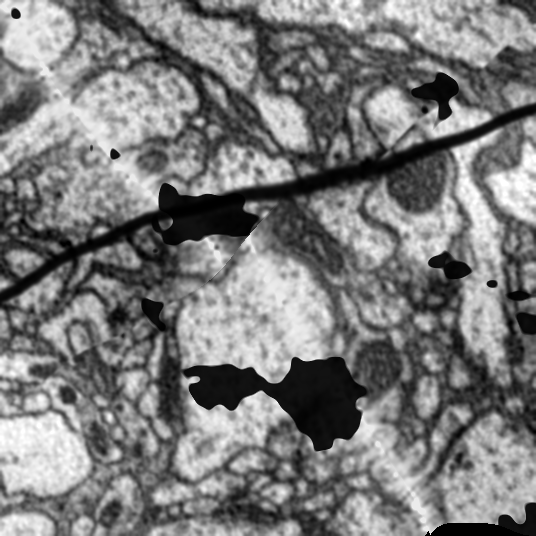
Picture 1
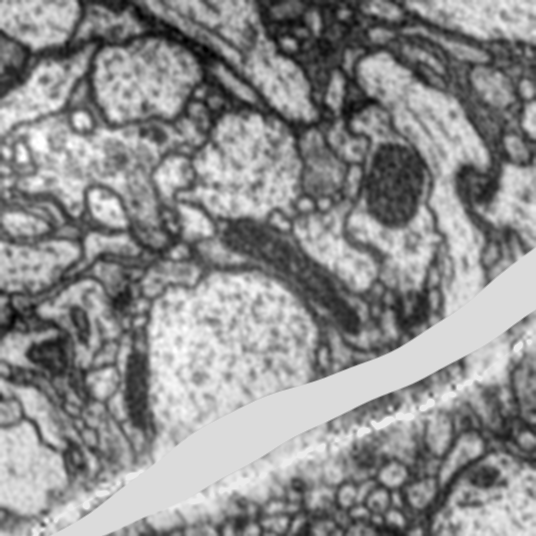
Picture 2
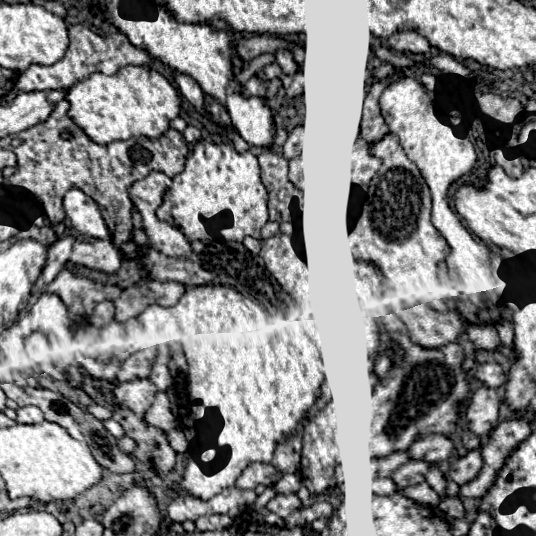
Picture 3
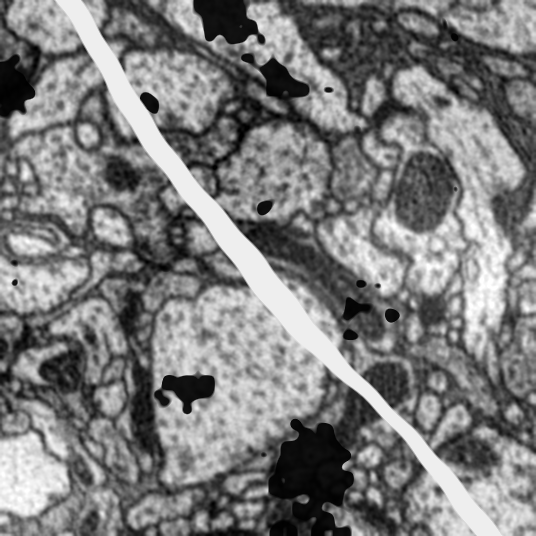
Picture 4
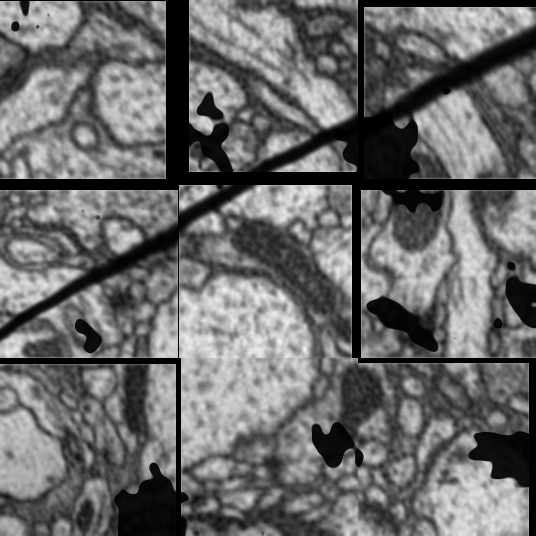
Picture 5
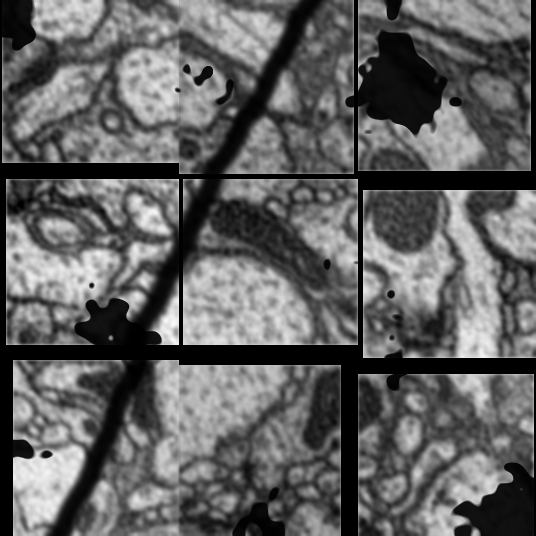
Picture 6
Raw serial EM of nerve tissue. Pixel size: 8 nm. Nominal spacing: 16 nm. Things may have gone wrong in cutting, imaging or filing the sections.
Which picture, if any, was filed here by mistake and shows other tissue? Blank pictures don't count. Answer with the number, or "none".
none

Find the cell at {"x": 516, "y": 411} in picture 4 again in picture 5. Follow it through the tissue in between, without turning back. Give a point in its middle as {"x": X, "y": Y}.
{"x": 497, "y": 420}

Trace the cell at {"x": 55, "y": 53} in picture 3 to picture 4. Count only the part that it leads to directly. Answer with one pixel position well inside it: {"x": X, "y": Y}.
{"x": 54, "y": 18}

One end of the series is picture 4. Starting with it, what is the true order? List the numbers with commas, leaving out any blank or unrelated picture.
4, 2, 5, 6, 1, 3

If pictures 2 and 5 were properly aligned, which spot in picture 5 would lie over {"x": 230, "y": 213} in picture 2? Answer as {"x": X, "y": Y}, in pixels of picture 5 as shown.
{"x": 245, "y": 213}

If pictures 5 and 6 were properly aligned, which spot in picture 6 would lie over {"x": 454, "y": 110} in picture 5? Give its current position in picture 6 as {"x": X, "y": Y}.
{"x": 441, "y": 116}

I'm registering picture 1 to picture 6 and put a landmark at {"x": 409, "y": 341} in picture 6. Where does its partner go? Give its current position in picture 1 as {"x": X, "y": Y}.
{"x": 419, "y": 303}

